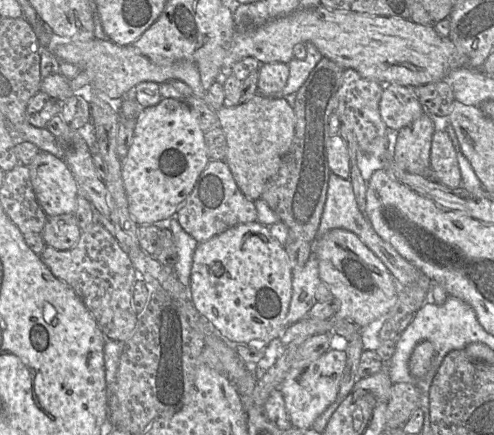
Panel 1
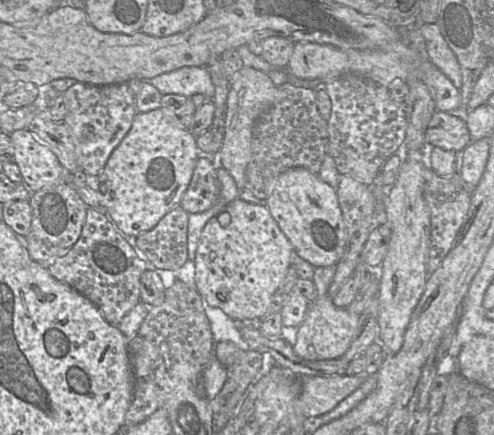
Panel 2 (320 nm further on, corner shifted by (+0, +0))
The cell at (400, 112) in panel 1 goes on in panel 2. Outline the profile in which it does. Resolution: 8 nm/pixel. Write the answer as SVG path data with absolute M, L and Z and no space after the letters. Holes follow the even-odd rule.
M436 110L425 131L427 147L462 152L471 142L470 133L464 119L458 115Z

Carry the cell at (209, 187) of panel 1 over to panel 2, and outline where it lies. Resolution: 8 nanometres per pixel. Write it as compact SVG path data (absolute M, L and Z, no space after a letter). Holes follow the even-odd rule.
M200 153L190 184L180 201L186 212L200 213L213 206L221 189L217 175L220 167L218 153Z

